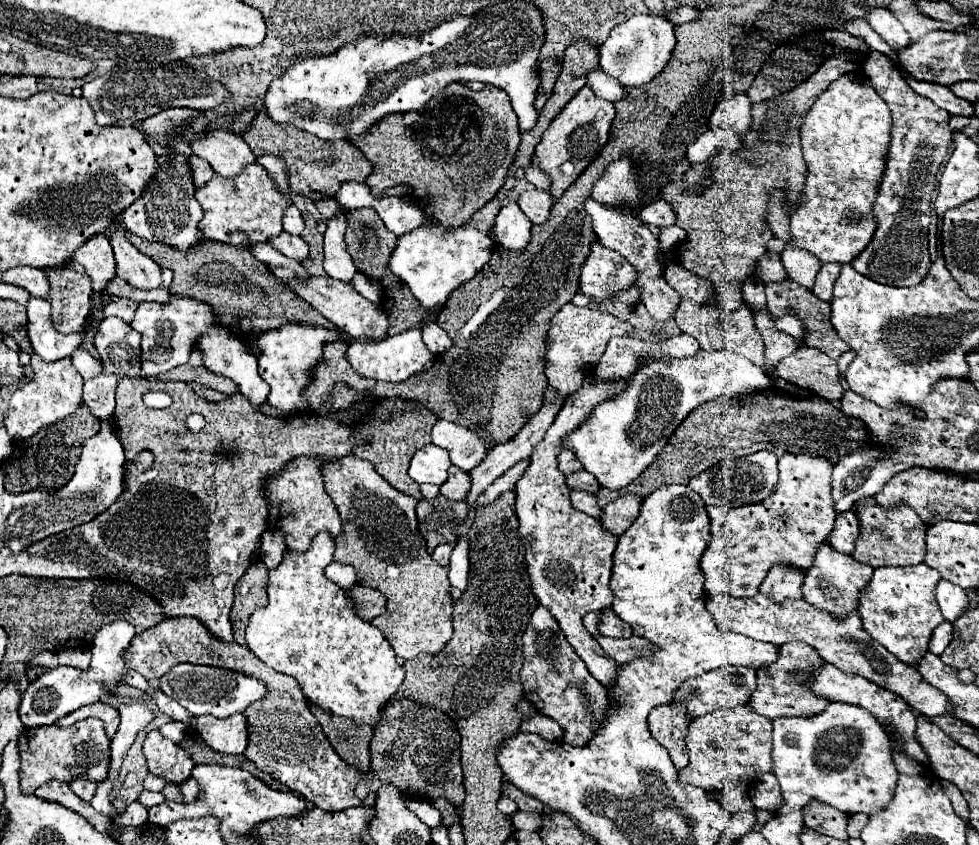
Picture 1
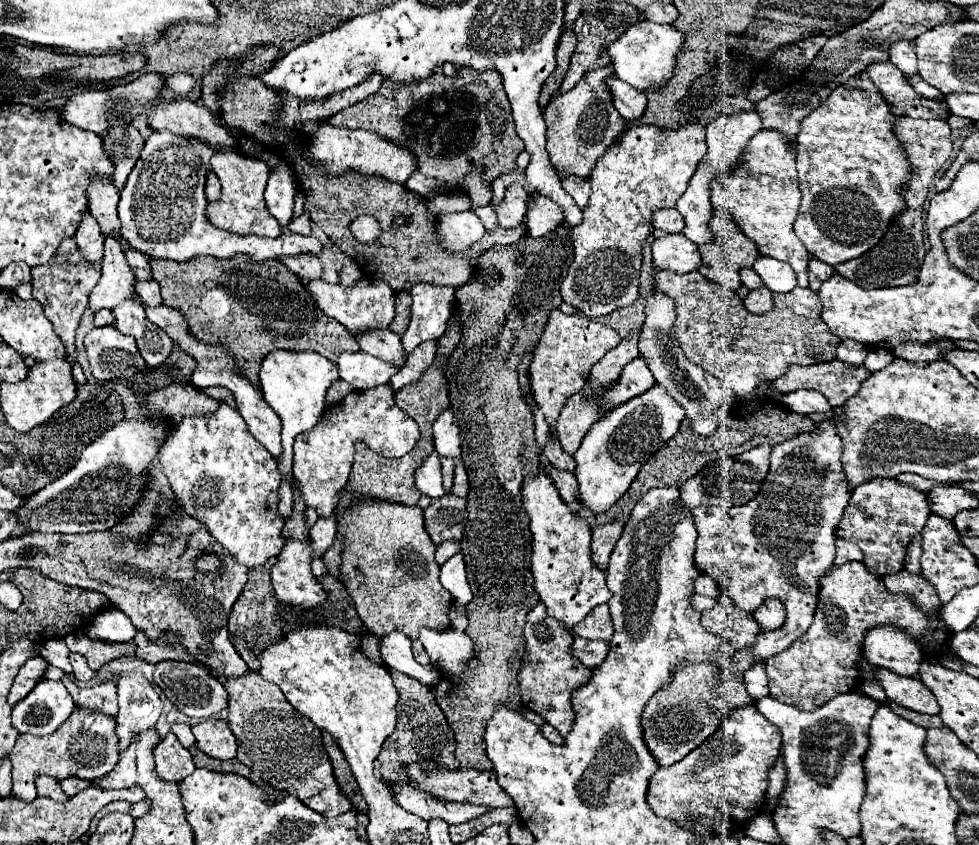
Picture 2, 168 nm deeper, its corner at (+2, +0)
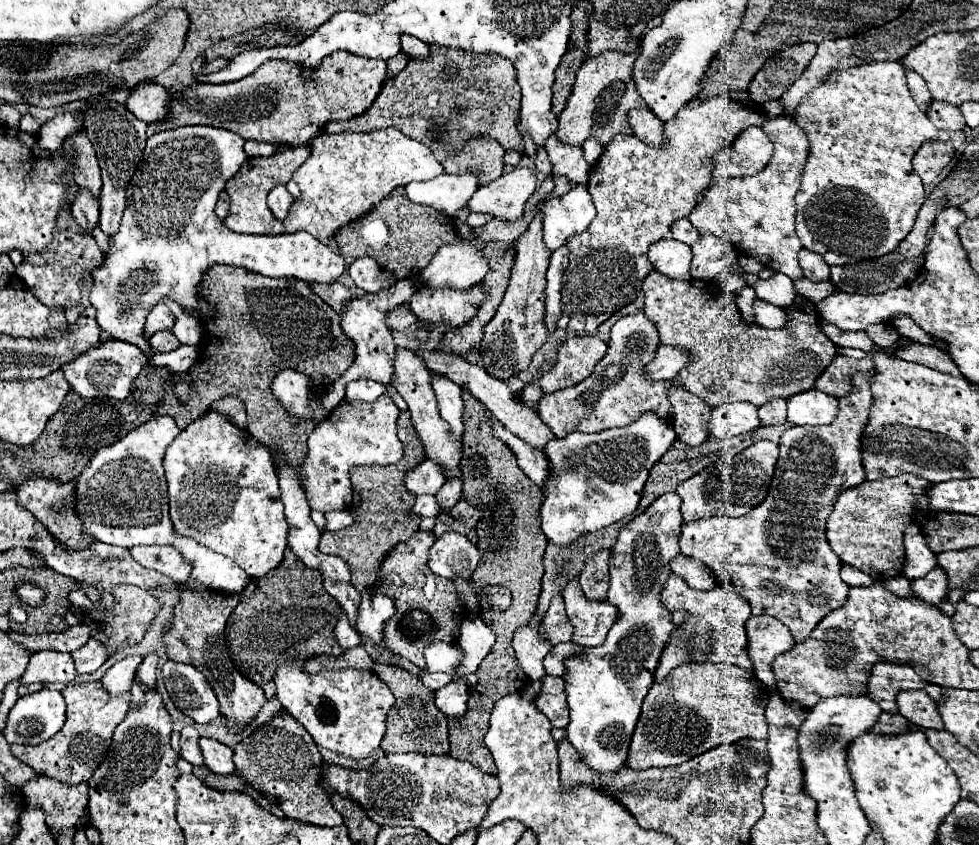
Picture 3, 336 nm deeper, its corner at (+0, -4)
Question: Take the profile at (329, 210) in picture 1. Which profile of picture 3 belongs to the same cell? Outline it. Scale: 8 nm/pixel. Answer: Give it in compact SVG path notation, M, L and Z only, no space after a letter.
M396 348L396 360L394 360L394 384L396 392L406 400L408 410L410 410L410 418L414 424L414 430L424 446L424 454L426 458L438 462L442 466L444 476L450 478L460 478L462 470L460 470L460 462L462 462L462 442L456 440L450 434L450 426L440 418L438 406L436 406L436 396L430 384L430 372L428 368L422 364L422 358L418 358L412 350L406 348Z

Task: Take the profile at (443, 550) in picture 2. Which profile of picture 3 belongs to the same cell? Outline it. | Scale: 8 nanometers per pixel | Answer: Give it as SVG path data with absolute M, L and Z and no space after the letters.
M448 532L436 538L428 554L430 570L436 576L446 578L446 580L472 578L478 562L480 562L478 548L466 536L456 534L456 532Z

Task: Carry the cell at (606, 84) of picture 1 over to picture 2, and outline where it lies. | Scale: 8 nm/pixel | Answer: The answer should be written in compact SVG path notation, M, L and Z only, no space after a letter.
M608 76L604 80L604 86L608 88L612 102L622 118L626 120L638 120L646 108L646 96L632 88L630 84L624 84L616 76Z

